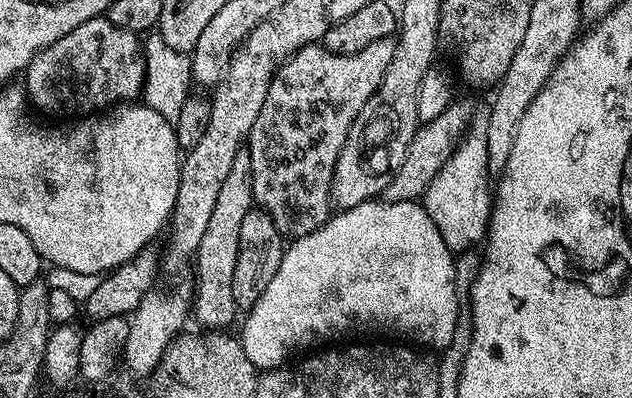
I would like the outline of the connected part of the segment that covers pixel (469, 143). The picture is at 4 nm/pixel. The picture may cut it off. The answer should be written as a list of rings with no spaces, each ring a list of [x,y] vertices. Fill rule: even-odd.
[[[474,119],[451,158],[447,158],[443,170],[439,170],[439,174],[435,174],[427,186],[423,197],[425,212],[431,222],[435,222],[443,242],[447,242],[454,254],[476,249],[486,239],[489,231],[491,192],[485,189],[485,176],[489,167],[487,128],[488,123],[484,119]]]

